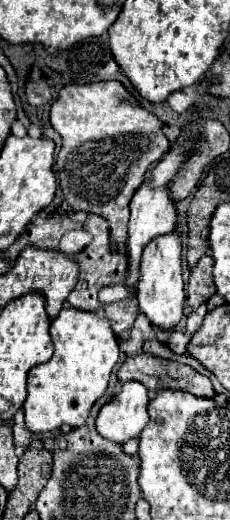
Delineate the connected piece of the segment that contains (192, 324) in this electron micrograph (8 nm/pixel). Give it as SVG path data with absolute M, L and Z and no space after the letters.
M200 304L198 306L198 310L194 310L190 316L188 316L188 322L186 322L186 330L190 332L190 334L194 334L200 326L202 326L202 320L204 320L204 316L206 316L206 304Z

